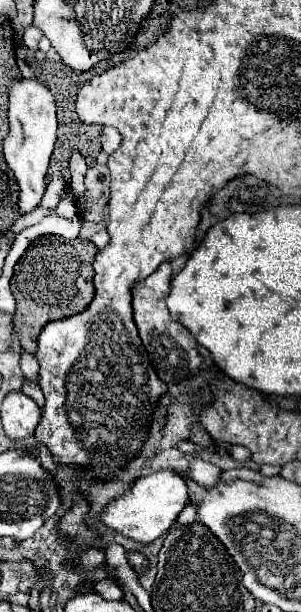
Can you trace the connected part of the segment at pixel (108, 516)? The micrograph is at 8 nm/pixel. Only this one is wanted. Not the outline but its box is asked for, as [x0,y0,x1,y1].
[101,468,189,544]

